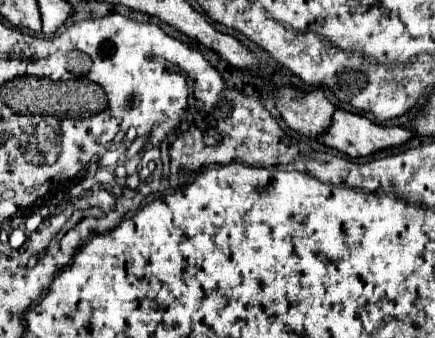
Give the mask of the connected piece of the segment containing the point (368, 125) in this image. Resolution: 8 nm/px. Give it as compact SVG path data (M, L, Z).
M337 110L333 124L319 142L341 150L347 156L367 156L379 150L401 146L411 140L415 132L401 126L379 126L361 114Z

